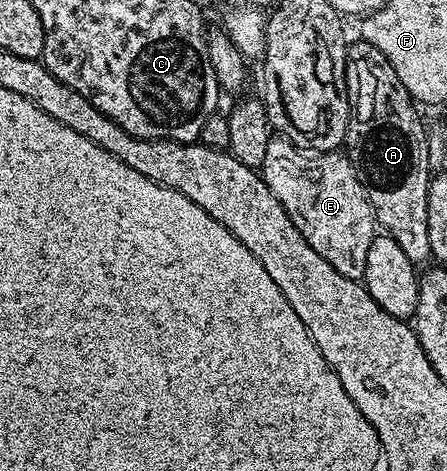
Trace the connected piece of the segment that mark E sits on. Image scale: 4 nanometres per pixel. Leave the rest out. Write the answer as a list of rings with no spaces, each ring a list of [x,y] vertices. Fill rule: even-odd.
[[[276,135],[266,149],[260,172],[306,243],[342,276],[356,282],[363,280],[367,252],[378,233],[378,224],[365,187],[358,181],[347,154],[340,151],[308,154]]]

